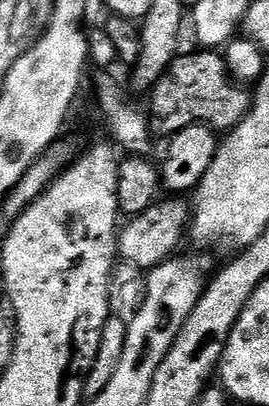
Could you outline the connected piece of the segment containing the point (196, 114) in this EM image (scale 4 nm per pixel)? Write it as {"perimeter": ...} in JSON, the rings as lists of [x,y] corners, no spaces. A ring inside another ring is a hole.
{"perimeter":[[[197,50],[171,62],[152,89],[154,116],[149,117],[151,129],[163,138],[176,135],[193,124],[208,124],[215,133],[225,134],[248,114],[252,96],[243,85],[235,82],[226,69],[225,55],[214,50]]]}

